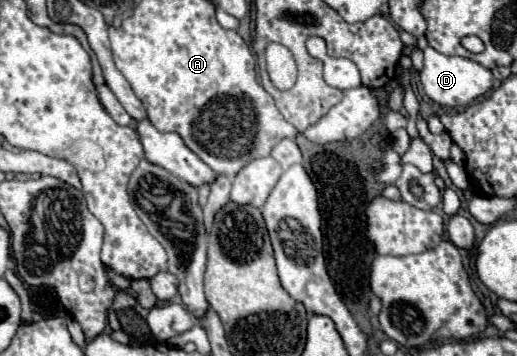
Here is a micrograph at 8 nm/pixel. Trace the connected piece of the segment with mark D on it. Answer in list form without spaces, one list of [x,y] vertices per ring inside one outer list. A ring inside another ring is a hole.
[[[425,48],[423,54],[425,54],[425,68],[419,74],[423,90],[433,102],[437,102],[441,106],[459,106],[459,104],[467,106],[467,104],[475,102],[477,98],[485,96],[493,88],[491,70],[483,68],[481,64],[477,64],[473,60],[467,60],[461,56],[445,56],[433,48]]]

